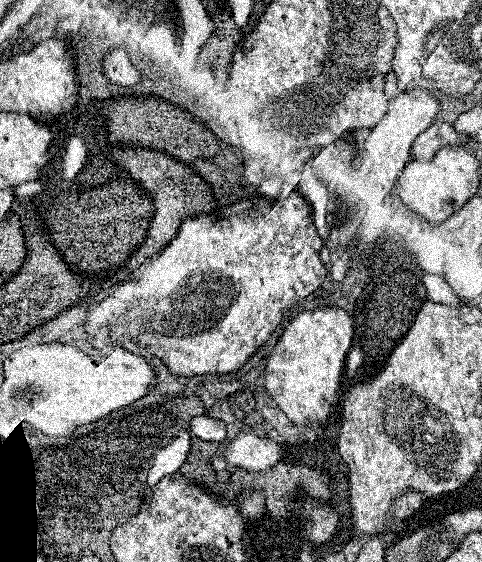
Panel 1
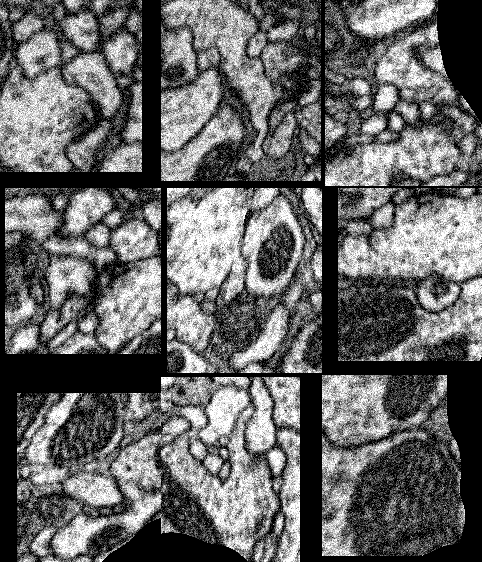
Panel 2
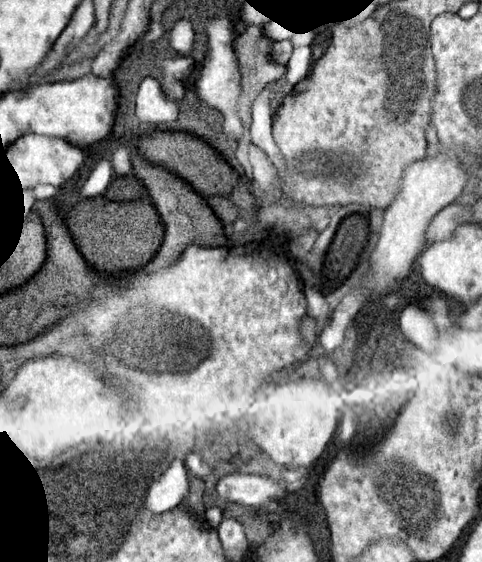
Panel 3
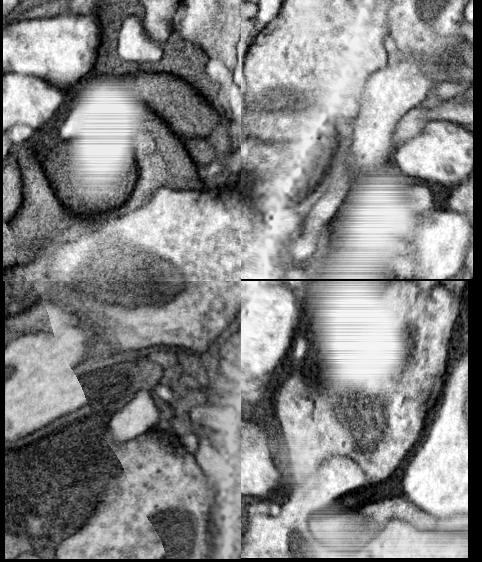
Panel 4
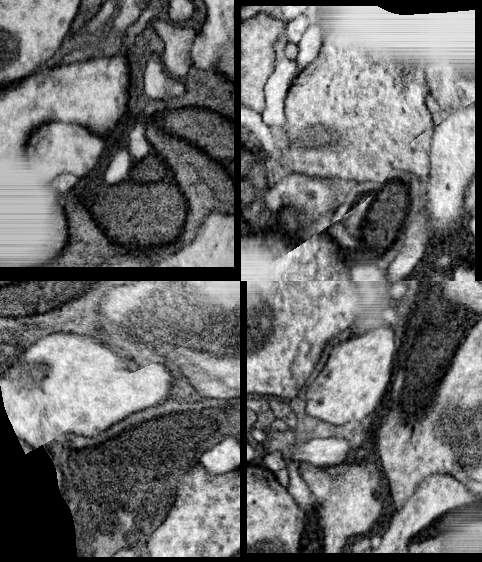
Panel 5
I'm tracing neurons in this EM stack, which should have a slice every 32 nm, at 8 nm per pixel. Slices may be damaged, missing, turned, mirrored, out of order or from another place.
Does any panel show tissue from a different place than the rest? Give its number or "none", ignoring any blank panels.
2

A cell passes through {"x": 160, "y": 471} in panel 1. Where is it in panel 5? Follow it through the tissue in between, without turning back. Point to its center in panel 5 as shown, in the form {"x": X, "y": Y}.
{"x": 229, "y": 456}

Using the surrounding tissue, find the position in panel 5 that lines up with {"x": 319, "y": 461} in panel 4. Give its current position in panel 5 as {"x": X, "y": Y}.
{"x": 417, "y": 484}

